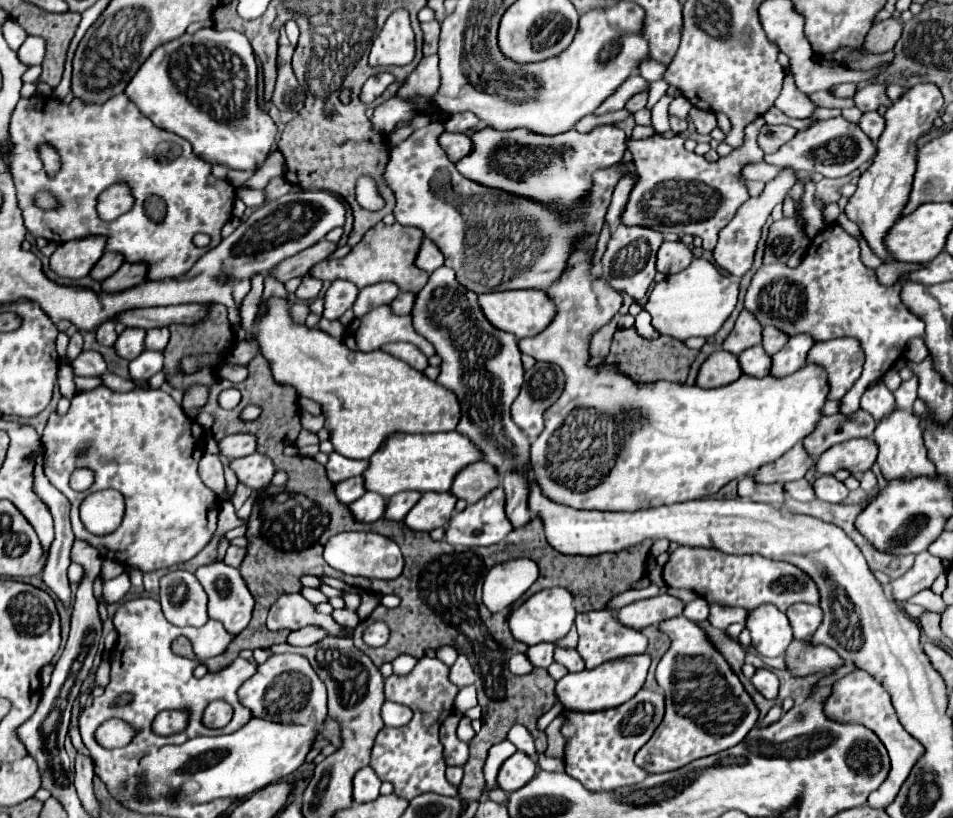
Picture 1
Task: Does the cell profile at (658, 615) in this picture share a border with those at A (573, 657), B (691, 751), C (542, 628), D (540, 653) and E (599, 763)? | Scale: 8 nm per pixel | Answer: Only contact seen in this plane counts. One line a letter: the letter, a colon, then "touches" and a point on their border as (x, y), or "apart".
A: apart
B: touches (669, 619)
C: apart
D: apart
E: apart

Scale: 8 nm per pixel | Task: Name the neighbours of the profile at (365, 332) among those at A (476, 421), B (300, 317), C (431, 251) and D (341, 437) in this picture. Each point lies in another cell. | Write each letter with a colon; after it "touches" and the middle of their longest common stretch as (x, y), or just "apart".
A: touches (422, 335)
B: apart
C: apart
D: touches (365, 351)

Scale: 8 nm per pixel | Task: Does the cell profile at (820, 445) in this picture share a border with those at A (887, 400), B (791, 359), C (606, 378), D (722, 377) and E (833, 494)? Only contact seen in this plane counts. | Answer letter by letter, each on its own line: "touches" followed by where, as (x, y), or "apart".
A: touches (870, 414)
B: apart
C: touches (812, 431)
D: apart
E: apart

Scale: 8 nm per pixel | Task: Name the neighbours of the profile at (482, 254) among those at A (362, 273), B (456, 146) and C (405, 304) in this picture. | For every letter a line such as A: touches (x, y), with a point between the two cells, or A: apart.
A: touches (413, 227)
B: touches (443, 149)
C: apart

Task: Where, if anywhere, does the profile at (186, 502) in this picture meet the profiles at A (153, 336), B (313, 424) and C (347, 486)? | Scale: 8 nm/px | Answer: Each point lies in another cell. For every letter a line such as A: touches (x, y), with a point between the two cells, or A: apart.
A: apart
B: apart
C: apart

